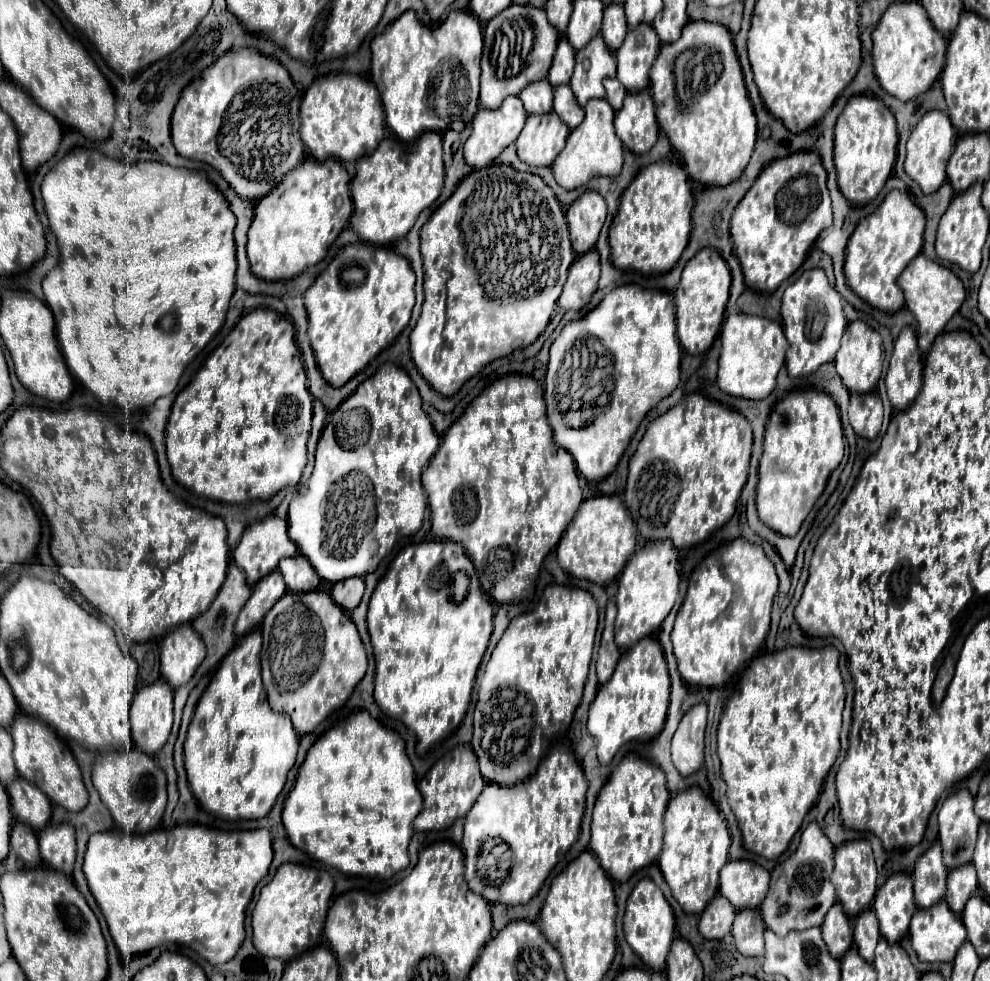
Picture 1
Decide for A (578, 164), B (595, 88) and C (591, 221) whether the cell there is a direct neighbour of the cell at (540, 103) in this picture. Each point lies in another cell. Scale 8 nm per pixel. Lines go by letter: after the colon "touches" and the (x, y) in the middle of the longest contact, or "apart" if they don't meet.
A: apart
B: apart
C: apart

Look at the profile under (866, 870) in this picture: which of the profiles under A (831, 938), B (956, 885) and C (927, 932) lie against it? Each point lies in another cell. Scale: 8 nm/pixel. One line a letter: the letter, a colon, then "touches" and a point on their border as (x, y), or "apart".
A: touches (844, 910)
B: apart
C: apart

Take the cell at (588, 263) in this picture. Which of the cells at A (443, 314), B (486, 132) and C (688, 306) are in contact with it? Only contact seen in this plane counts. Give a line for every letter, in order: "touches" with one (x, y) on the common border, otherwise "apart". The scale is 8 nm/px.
A: touches (564, 283)
B: apart
C: apart

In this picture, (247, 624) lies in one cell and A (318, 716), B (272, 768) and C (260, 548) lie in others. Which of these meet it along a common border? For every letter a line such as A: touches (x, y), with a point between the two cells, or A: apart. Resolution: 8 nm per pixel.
A: touches (271, 607)
B: touches (248, 631)
C: touches (265, 575)

